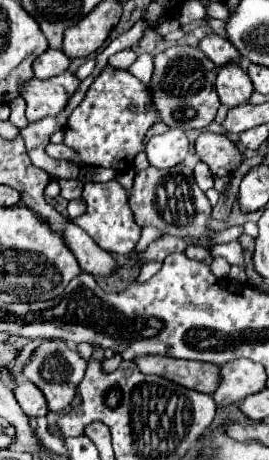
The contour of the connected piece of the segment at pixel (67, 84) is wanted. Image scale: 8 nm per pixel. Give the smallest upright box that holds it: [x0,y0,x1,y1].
[21,71,81,121]

